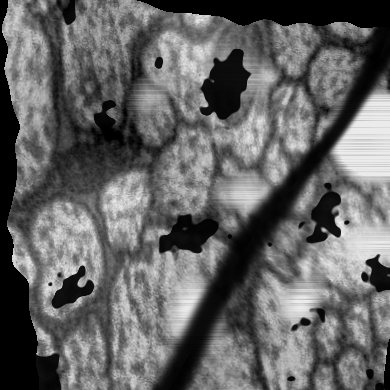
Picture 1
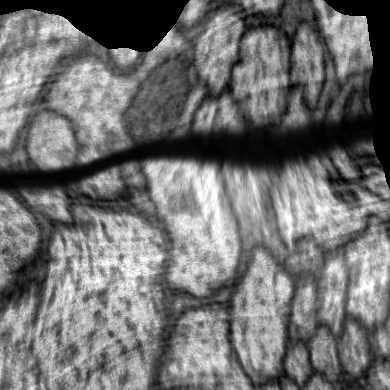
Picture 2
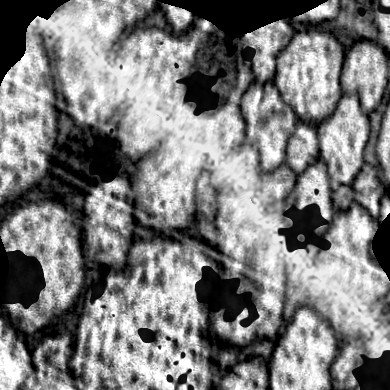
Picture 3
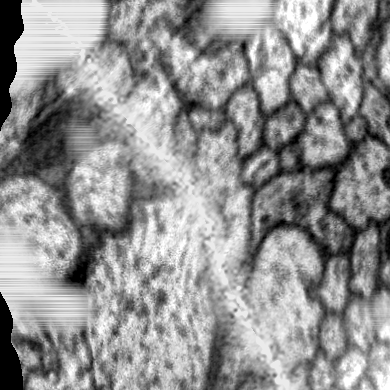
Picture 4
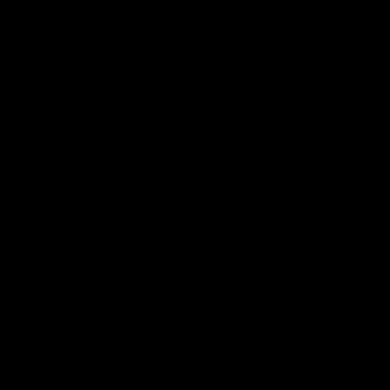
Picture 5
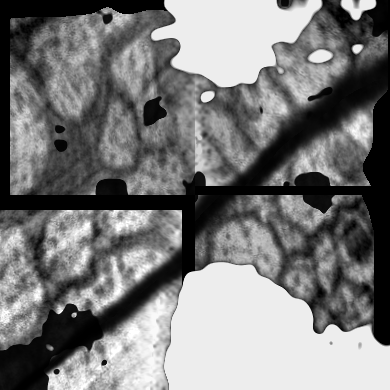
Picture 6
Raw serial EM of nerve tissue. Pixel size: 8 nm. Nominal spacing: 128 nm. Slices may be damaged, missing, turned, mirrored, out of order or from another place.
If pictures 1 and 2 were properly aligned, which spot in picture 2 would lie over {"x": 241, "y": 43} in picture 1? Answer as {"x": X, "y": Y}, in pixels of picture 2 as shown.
{"x": 161, "y": 80}

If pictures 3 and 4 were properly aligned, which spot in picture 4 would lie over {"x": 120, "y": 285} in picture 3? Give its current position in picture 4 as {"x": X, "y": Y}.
{"x": 120, "y": 245}

